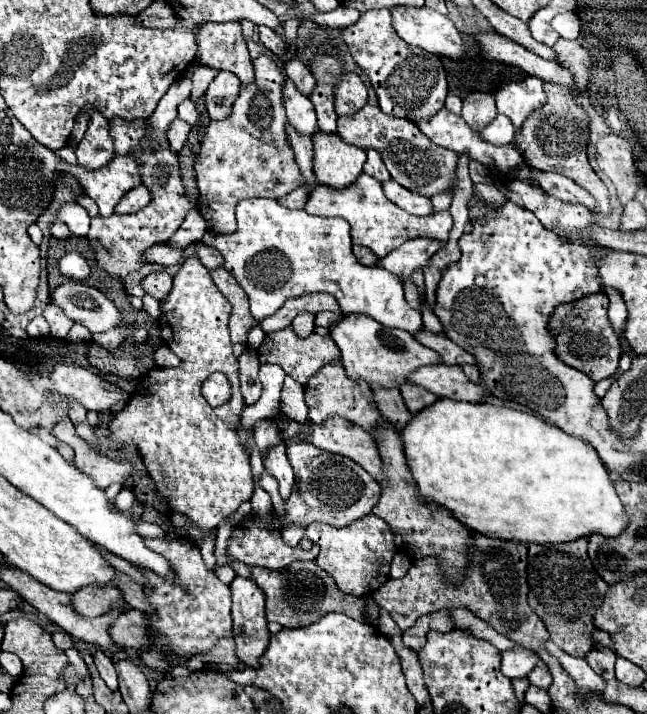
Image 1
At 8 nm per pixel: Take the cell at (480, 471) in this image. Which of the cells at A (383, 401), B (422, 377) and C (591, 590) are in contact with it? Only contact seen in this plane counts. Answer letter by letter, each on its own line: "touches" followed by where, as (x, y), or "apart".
A: touches (406, 424)
B: touches (459, 400)
C: touches (557, 543)

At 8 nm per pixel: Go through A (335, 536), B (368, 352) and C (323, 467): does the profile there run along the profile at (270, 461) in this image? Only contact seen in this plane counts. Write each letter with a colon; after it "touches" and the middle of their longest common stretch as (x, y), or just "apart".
A: apart
B: apart
C: touches (293, 473)

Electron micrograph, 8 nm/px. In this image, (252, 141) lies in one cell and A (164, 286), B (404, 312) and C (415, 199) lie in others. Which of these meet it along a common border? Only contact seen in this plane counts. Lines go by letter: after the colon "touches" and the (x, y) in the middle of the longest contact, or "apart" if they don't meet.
A: apart
B: touches (235, 215)
C: apart

